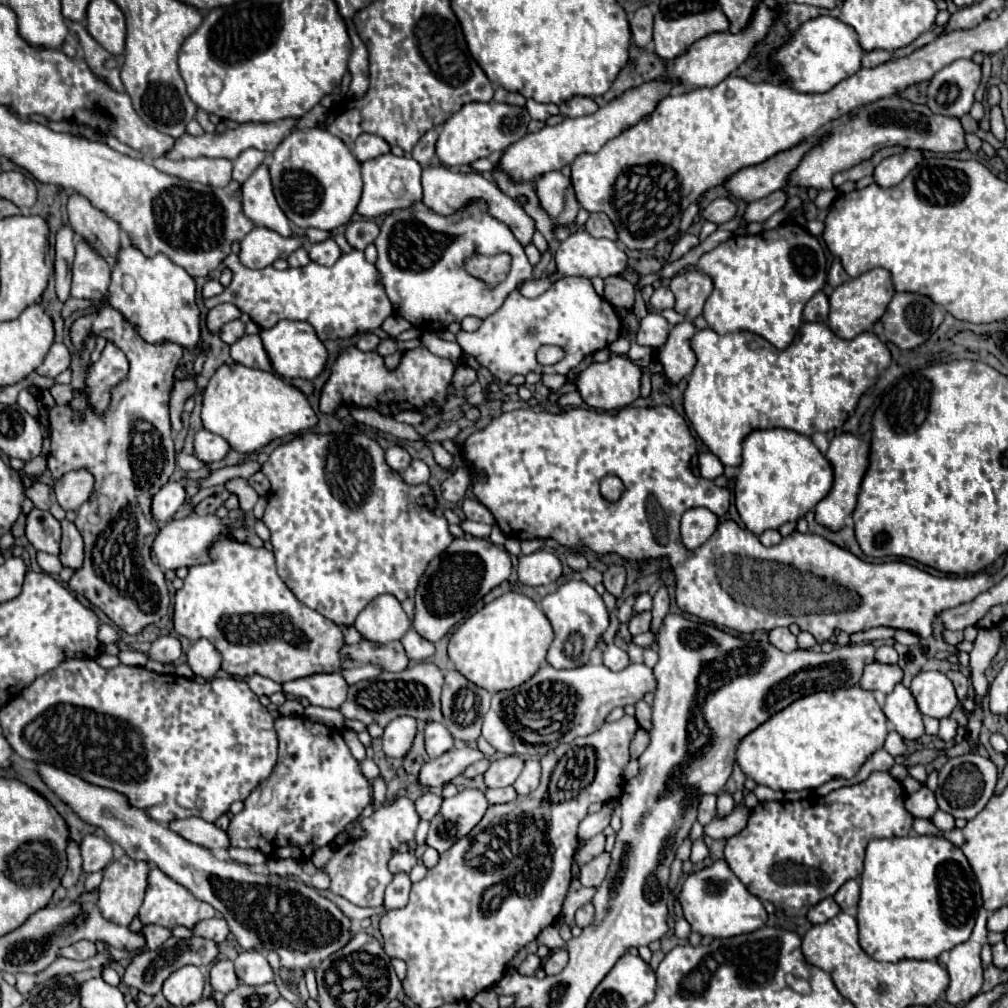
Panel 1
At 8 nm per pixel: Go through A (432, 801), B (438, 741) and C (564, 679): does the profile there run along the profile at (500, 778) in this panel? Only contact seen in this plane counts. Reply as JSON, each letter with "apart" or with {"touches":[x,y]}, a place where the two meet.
{"A":"apart","B":"apart","C":{"touches":[513,754]}}

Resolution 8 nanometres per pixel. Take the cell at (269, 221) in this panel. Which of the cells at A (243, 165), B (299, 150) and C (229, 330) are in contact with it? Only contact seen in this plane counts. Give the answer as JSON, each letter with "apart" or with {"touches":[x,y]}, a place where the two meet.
{"A":{"touches":[253,171]},"B":{"touches":[276,198]},"C":"apart"}

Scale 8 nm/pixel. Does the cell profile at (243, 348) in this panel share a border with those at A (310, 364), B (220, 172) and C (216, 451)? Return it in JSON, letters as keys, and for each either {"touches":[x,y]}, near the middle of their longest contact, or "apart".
{"A":{"touches":[269,357]},"B":"apart","C":"apart"}

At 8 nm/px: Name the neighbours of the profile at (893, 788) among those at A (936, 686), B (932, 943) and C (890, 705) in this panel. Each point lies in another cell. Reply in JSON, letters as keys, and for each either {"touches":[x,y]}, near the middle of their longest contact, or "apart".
{"A":"apart","B":{"touches":[878,838]},"C":"apart"}

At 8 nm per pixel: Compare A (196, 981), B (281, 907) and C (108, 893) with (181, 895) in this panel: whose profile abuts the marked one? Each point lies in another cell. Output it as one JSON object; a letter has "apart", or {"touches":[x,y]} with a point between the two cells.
{"A":"apart","B":{"touches":[185,887]},"C":{"touches":[145,890]}}

